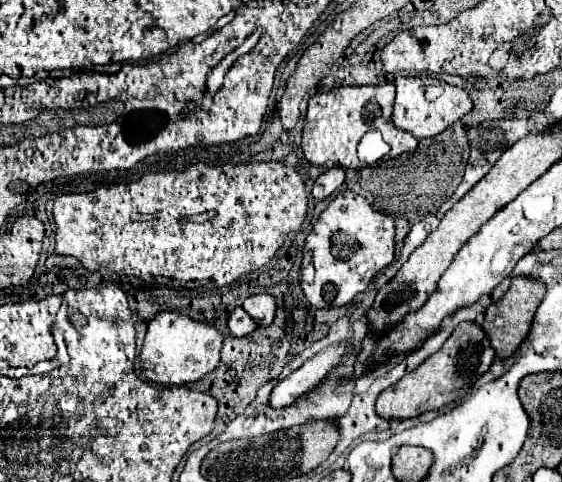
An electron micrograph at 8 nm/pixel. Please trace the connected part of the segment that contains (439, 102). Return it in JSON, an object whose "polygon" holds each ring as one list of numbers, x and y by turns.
{"polygon":[[398,77,394,83,396,83,396,103,394,103,392,121,394,121,394,125,398,129,404,129,404,131,412,133,418,139,422,139,422,137,436,137,446,127,450,127,460,117,464,117,468,111,472,111,472,107,474,107,474,103,468,97,468,93,464,89,460,89,460,87,452,87,452,85,442,83,444,93,438,99,428,101,424,97,426,85,424,85,422,77]]}

